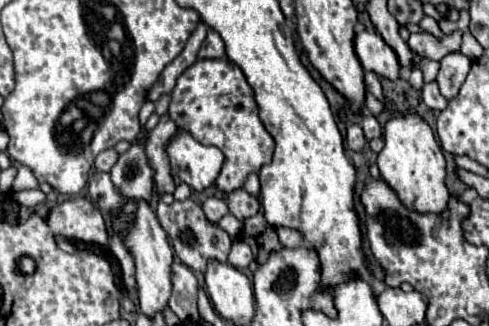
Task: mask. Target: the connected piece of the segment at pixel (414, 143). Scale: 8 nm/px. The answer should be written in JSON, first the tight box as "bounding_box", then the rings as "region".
{"bounding_box":[376,111,450,213],"region":[[[408,111],[406,117],[392,117],[386,123],[384,143],[386,145],[378,153],[376,163],[382,179],[390,185],[390,189],[394,189],[394,193],[398,193],[398,197],[402,197],[402,205],[406,205],[406,209],[414,209],[414,213],[444,213],[450,201],[450,191],[446,187],[446,161],[440,145],[434,139],[432,129],[416,113]]]}

